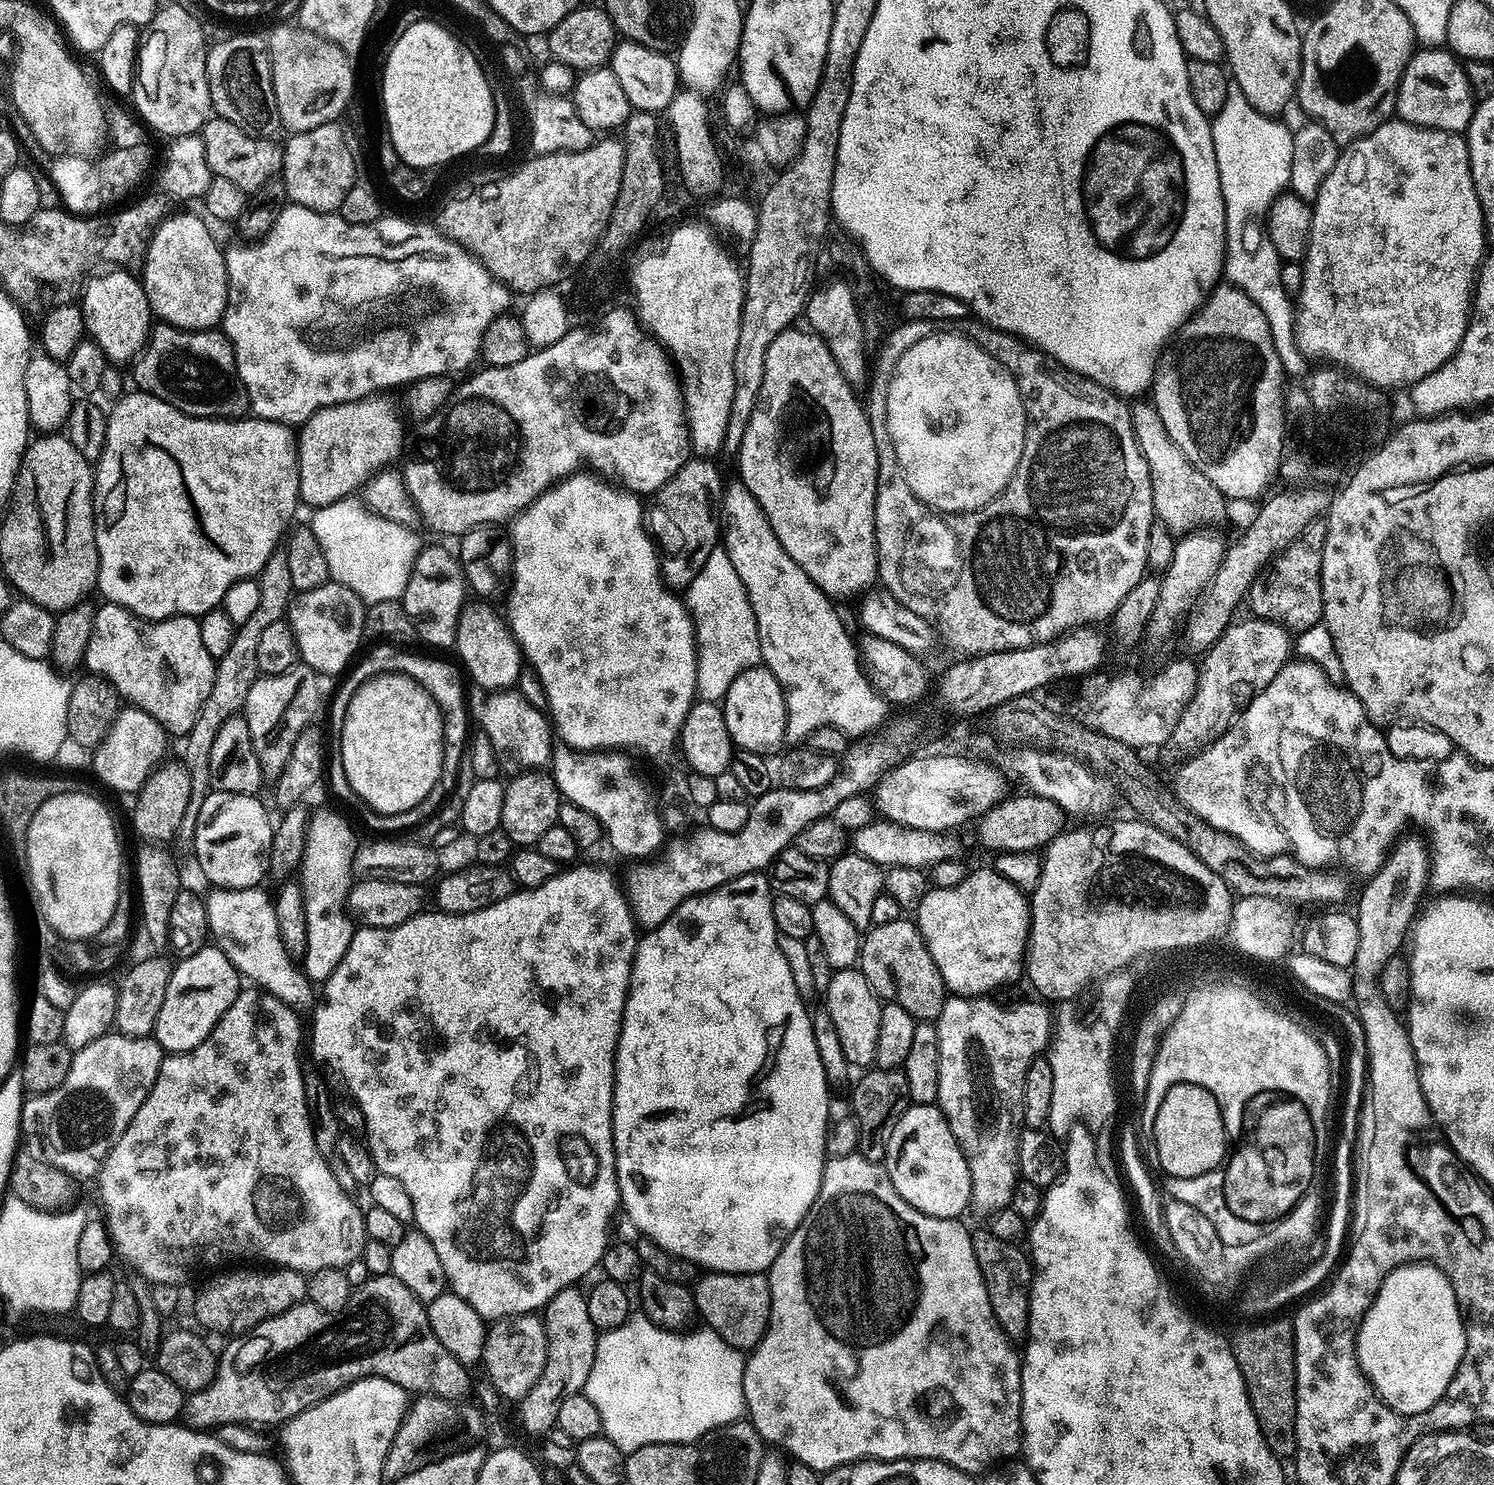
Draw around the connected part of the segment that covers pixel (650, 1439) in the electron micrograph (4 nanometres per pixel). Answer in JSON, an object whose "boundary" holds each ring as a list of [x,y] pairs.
{"boundary":[[[636,1315],[614,1330],[599,1333],[594,1366],[590,1366],[590,1378],[586,1378],[583,1391],[602,1417],[603,1435],[614,1446],[627,1454],[651,1444],[688,1444],[745,1415],[746,1356],[741,1349],[727,1344],[707,1326],[700,1326],[697,1332],[660,1328],[647,1316]]]}

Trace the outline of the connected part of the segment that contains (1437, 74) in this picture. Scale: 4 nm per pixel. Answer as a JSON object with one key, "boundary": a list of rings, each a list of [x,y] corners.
{"boundary":[[[1424,46],[1412,53],[1396,92],[1395,115],[1419,128],[1463,133],[1472,121],[1474,97],[1464,73],[1464,64],[1451,51],[1440,46]]]}

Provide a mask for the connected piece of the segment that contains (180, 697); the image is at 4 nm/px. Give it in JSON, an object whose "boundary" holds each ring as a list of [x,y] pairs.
{"boundary":[[[101,603],[94,618],[94,634],[90,646],[86,646],[83,667],[91,675],[101,676],[116,687],[117,692],[129,705],[140,708],[150,718],[154,718],[164,731],[173,737],[187,737],[202,710],[202,702],[214,686],[216,661],[206,654],[206,645],[202,642],[202,630],[199,619],[190,616],[171,616],[168,620],[144,620],[128,608],[117,604]]]}

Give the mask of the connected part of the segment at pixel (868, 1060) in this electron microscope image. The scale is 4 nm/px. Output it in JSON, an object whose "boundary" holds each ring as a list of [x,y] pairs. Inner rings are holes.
{"boundary":[[[859,967],[833,971],[830,986],[822,994],[822,1004],[828,1009],[830,1019],[838,1030],[838,1039],[842,1041],[842,1054],[846,1054],[849,1065],[853,1069],[860,1068],[859,1070],[875,1065],[882,1001],[870,986],[870,982],[866,982]]]}

